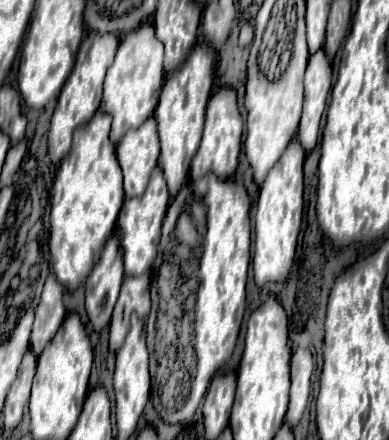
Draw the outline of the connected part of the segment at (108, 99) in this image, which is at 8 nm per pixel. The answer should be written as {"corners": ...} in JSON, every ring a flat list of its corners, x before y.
{"corners":[[143,22,139,28,127,32,117,48,115,62,107,70,103,84,103,110,113,116,111,140,117,144,121,136,133,128,139,128,155,110,163,84,163,44,155,38,151,22]]}

